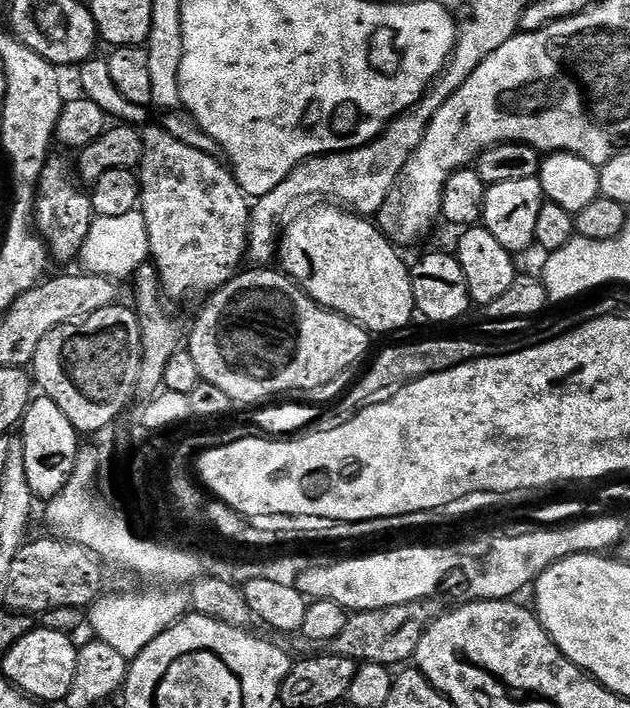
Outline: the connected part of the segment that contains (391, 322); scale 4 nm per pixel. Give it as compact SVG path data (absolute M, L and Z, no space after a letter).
M320 202L317 208L301 214L283 229L278 241L278 264L285 276L298 284L312 300L324 308L337 312L355 324L361 324L369 333L396 332L417 315L409 265L399 256L393 244L371 219L357 216L332 202Z

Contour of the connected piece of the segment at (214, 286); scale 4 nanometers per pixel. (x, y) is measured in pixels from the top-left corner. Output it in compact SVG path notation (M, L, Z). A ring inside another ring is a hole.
M161 126L145 127L142 135L144 153L138 169L139 211L144 214L146 234L150 238L150 260L156 265L163 295L169 301L188 300L191 296L207 298L237 275L242 268L240 263L245 263L248 255L248 223L252 221L249 197L245 196L235 176L221 161L184 145Z

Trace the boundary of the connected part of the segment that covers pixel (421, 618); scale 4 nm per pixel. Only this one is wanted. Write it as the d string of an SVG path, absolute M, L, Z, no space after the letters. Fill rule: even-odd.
M417 602L394 606L386 610L353 612L349 615L342 634L338 634L338 638L328 643L327 651L333 656L350 658L360 664L403 665L415 657L420 635L433 619L434 612L431 612L428 606L427 603Z

